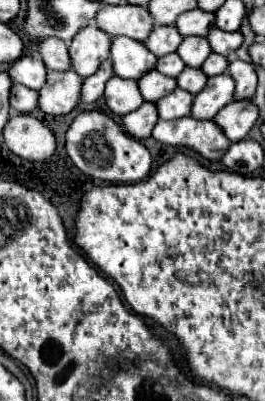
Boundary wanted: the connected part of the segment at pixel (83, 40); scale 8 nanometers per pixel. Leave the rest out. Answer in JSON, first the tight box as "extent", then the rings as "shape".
{"extent":[69,24,113,78],"shape":[[[95,24],[81,28],[69,46],[73,70],[83,78],[91,76],[99,68],[99,64],[109,58],[111,42],[113,38],[99,30],[99,26]]]}

